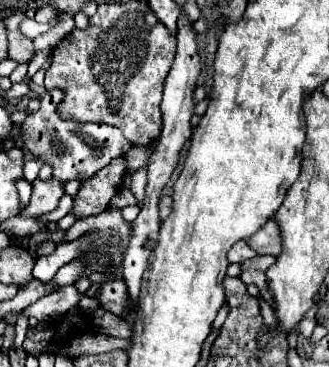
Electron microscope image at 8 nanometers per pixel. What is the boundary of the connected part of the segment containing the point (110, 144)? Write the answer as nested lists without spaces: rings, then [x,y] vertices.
[[[47,90],[41,98],[41,108],[35,114],[29,114],[25,122],[21,124],[21,138],[29,152],[43,162],[49,162],[53,166],[53,178],[61,178],[65,182],[69,180],[87,180],[97,170],[107,166],[113,158],[125,156],[125,152],[131,148],[129,140],[117,130],[117,126],[105,126],[105,124],[85,124],[85,126],[73,126],[73,122],[61,122],[57,118],[55,108],[61,102],[61,90]]]

